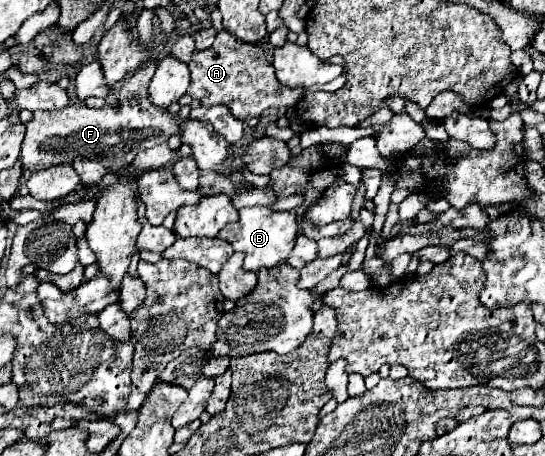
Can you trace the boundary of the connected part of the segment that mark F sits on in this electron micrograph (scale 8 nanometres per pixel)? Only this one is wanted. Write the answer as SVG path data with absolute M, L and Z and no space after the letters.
M152 55L142 67L138 67L138 71L130 79L126 79L122 83L118 99L122 101L124 111L116 111L114 107L102 107L102 109L86 107L84 109L82 105L70 105L60 111L34 111L32 121L26 123L26 137L24 137L22 153L20 153L22 171L46 169L50 165L66 165L66 163L72 163L74 159L92 159L92 161L98 161L100 165L104 165L108 171L118 173L130 165L130 161L138 155L138 151L146 151L154 145L166 143L170 135L178 135L180 127L178 127L176 119L172 119L168 111L153 105L149 99L148 86L154 71L156 71L156 65L158 65L158 59L156 59L156 55Z

